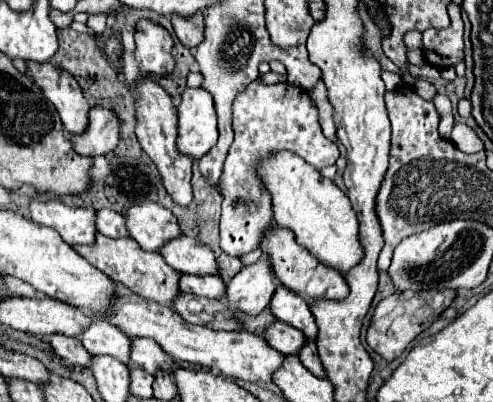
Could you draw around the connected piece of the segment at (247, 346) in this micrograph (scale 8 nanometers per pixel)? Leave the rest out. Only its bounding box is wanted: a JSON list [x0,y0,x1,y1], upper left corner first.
[109,285,285,383]

